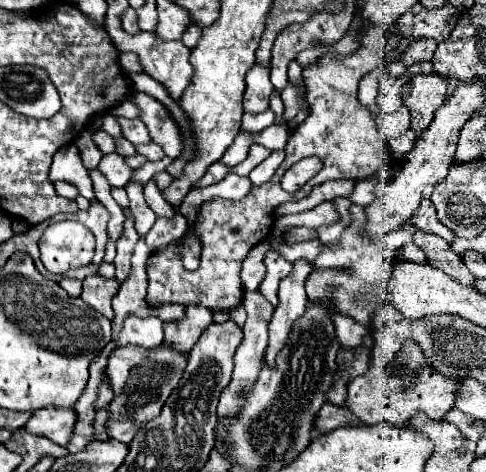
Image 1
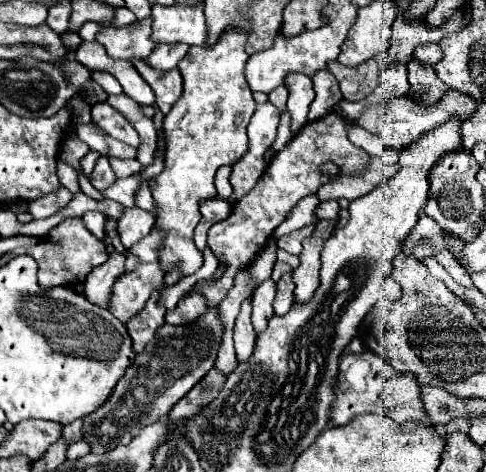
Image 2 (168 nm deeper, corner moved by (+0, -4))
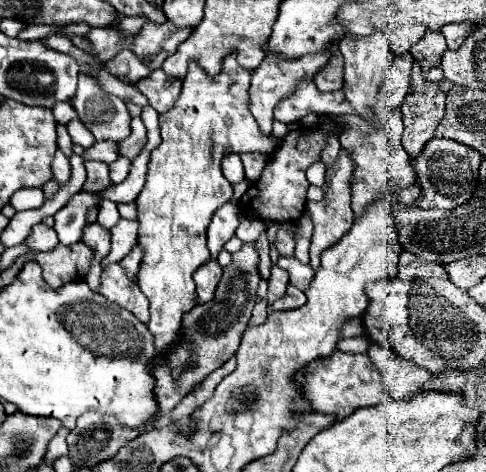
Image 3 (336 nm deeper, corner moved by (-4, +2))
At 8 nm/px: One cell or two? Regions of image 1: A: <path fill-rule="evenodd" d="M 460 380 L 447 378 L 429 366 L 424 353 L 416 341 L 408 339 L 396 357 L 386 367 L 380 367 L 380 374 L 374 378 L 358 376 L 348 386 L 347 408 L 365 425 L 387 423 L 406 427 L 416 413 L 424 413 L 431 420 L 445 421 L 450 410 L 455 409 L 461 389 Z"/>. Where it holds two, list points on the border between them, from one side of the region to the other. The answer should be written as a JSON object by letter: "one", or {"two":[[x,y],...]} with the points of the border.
{"A":"one"}

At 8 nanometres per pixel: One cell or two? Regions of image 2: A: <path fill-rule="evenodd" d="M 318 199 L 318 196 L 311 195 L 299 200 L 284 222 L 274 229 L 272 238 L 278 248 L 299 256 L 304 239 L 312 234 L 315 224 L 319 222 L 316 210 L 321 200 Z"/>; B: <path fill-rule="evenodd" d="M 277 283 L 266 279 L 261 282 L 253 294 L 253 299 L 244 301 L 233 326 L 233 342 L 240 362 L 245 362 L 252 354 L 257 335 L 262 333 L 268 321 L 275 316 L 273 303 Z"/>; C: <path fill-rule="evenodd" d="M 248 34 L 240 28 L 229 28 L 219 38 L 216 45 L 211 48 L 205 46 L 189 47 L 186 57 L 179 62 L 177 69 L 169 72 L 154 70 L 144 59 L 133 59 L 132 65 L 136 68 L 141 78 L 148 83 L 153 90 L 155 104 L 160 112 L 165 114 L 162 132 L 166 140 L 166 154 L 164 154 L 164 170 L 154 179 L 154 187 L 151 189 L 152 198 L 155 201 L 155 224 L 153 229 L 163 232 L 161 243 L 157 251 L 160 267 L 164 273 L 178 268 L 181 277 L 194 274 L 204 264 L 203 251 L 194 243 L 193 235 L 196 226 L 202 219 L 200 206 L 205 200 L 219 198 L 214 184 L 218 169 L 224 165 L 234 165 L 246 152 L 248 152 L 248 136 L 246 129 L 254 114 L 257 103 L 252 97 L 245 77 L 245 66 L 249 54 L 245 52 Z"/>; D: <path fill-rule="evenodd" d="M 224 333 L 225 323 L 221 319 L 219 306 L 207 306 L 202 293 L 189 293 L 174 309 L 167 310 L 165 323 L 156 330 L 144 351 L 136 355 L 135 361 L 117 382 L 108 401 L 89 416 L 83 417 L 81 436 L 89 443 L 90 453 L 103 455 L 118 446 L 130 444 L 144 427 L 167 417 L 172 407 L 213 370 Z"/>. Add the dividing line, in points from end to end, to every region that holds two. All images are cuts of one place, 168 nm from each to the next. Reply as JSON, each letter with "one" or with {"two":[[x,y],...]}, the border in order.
{"A":{"two":[[314,225],[306,225],[275,239]]},"B":{"two":[[252,300],[250,307],[251,324],[258,333]]},"C":{"two":[[177,69],[182,80],[182,90],[179,98],[167,111],[167,114]]},"D":{"two":[[209,307],[197,318],[187,323],[165,323]]}}

